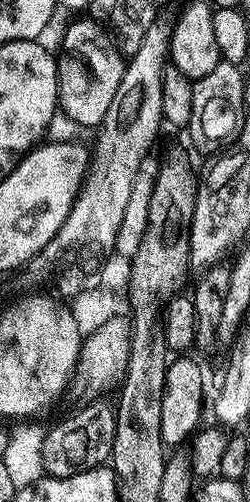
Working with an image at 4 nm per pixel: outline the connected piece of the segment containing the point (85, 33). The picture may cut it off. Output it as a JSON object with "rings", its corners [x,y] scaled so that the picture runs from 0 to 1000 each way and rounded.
{"rings":[[[388,40],[296,42],[264,58],[248,74],[248,100],[228,100],[232,125],[232,213],[244,231],[300,241],[312,249],[404,251],[412,237],[432,229],[432,213],[448,213],[448,195],[464,191],[464,173],[480,173],[492,116],[480,112],[444,68]]]}

